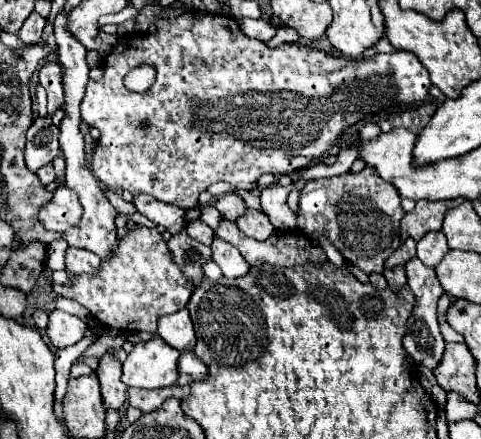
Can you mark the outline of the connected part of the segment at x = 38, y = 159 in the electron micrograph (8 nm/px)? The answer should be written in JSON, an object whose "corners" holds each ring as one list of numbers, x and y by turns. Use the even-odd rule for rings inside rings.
{"corners":[[51,103,45,117,37,117,33,125,27,131,27,147,25,147,25,163,31,171,37,171,39,167,51,163,59,155,59,127,53,125,51,115,61,109,63,105,55,107,57,103]]}

